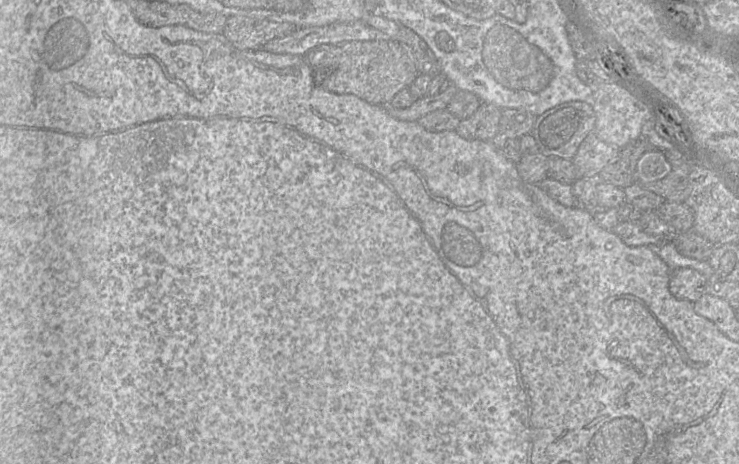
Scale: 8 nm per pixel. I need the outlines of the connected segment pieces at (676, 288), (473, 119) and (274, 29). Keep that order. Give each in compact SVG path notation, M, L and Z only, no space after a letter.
M686 267L672 269L670 273L669 290L680 300L696 302L707 293L708 279L697 270Z
M481 103L471 116L460 120L455 131L467 140L491 141L499 132L501 113L498 106Z
M232 15L227 17L222 34L238 49L256 50L273 39L291 34L296 29L295 25L284 21Z

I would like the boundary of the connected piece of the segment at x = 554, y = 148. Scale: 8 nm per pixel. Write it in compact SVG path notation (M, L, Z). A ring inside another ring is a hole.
M571 101L557 105L537 116L529 134L533 136L538 150L549 158L573 159L579 145L589 133L594 132L595 113L591 102Z

